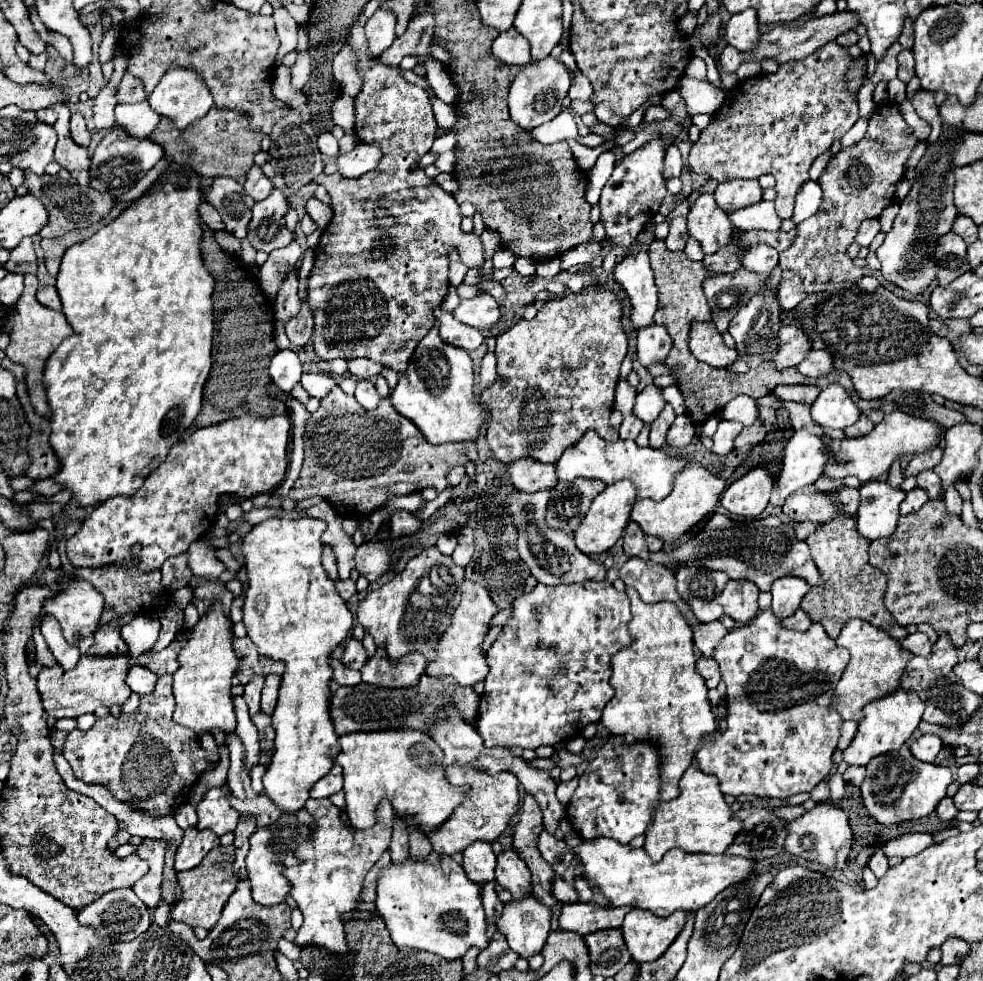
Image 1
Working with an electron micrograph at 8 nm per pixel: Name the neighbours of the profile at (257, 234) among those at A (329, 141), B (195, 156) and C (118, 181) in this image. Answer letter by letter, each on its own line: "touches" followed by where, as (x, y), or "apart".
A: apart
B: apart
C: apart

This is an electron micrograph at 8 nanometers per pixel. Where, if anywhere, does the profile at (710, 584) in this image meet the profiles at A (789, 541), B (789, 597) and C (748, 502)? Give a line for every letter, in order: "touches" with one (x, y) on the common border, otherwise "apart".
A: touches (707, 568)
B: apart
C: apart

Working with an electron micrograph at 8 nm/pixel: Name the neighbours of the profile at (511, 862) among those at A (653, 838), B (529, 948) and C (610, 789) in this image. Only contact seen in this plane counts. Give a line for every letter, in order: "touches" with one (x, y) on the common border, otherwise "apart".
A: apart
B: touches (522, 897)
C: apart

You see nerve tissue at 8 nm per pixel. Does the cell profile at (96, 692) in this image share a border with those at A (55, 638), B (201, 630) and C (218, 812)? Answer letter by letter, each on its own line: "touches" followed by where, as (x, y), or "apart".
A: touches (71, 668)
B: apart
C: apart

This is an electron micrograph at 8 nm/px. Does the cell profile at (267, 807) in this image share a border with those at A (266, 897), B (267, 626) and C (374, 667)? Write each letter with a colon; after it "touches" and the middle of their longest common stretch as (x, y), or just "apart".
A: touches (271, 824)
B: touches (274, 802)
C: apart

